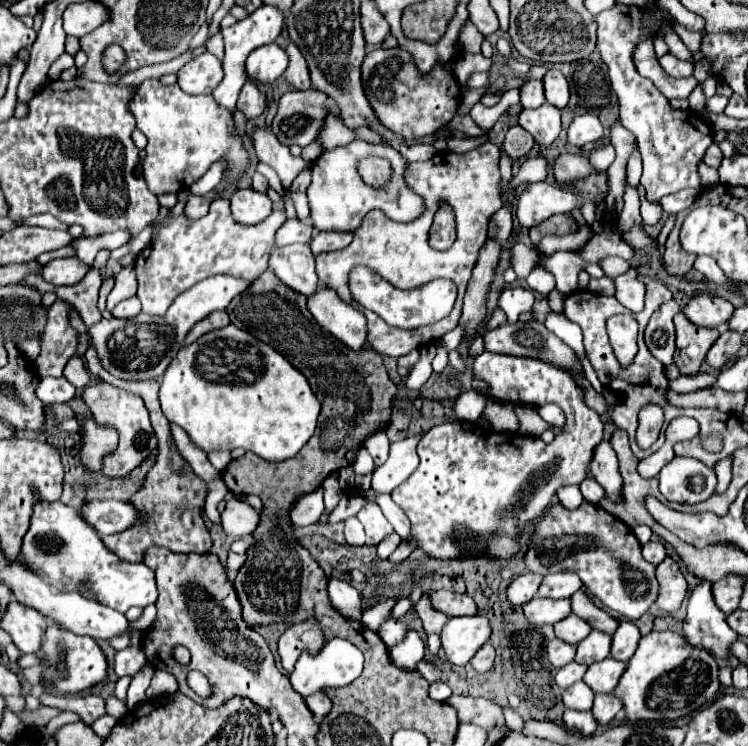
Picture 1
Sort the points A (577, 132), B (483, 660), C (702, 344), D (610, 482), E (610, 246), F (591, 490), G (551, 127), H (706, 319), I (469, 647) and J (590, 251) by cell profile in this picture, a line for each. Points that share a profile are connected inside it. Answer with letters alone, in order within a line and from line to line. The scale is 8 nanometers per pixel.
A
B
C
D
E J
F
G
H
I

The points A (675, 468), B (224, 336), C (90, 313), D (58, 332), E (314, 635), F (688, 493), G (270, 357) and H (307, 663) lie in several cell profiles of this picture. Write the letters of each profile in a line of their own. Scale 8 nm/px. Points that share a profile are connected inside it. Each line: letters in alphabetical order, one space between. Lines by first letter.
A F
B G
C
D
E
H

